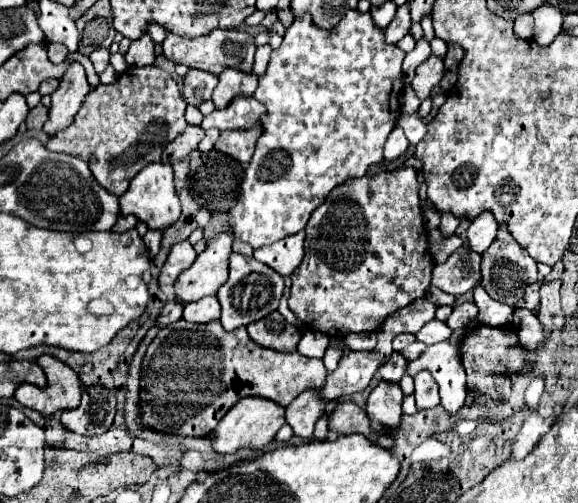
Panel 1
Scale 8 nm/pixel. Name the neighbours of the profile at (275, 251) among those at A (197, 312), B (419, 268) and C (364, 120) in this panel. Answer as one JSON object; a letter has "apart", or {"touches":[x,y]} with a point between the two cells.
{"A":"apart","B":{"touches":[303,255]},"C":{"touches":[279,239]}}

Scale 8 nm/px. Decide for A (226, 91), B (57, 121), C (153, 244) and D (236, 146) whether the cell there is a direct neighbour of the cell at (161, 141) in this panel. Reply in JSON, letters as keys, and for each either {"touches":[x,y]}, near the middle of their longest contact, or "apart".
{"A":"apart","B":{"touches":[75,114]},"C":"apart","D":"apart"}

